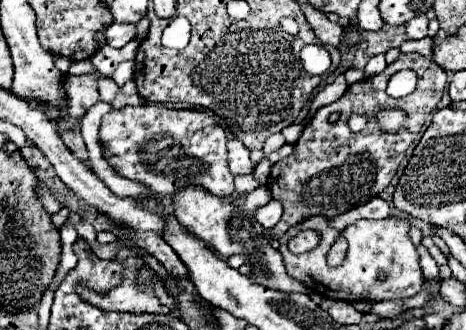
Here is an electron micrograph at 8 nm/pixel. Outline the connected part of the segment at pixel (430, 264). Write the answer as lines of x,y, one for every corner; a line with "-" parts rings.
418,246
418,254
420,254
420,266
422,266
422,274
426,280
438,280
438,266
434,262
434,258
430,256
430,252
426,250
426,246

